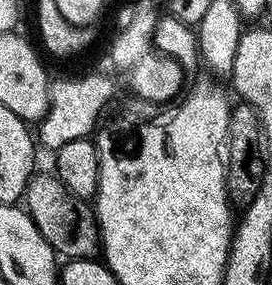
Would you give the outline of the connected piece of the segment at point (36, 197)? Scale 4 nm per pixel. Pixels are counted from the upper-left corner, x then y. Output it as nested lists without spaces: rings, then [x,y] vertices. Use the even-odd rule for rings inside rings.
[[[37,172],[28,181],[22,198],[27,213],[32,217],[46,243],[64,259],[77,257],[95,258],[100,245],[100,226],[96,223],[93,206],[87,200],[76,197],[51,172]]]

